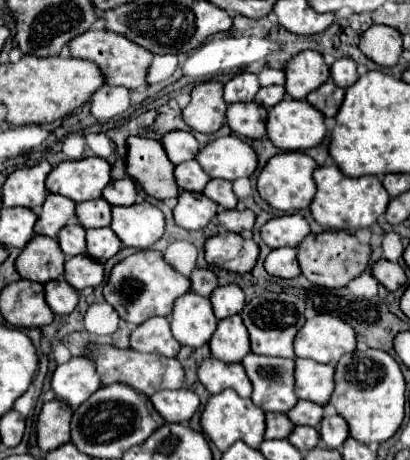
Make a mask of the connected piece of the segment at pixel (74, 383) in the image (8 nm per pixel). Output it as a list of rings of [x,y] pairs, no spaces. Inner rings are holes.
[[[72,357],[68,363],[58,365],[52,375],[52,389],[56,399],[76,409],[92,393],[96,393],[102,383],[94,365],[96,363],[88,361],[88,357]]]

